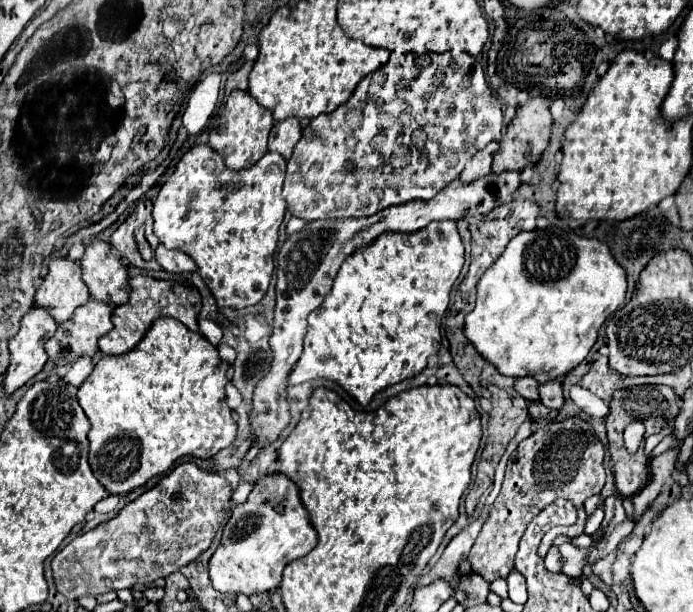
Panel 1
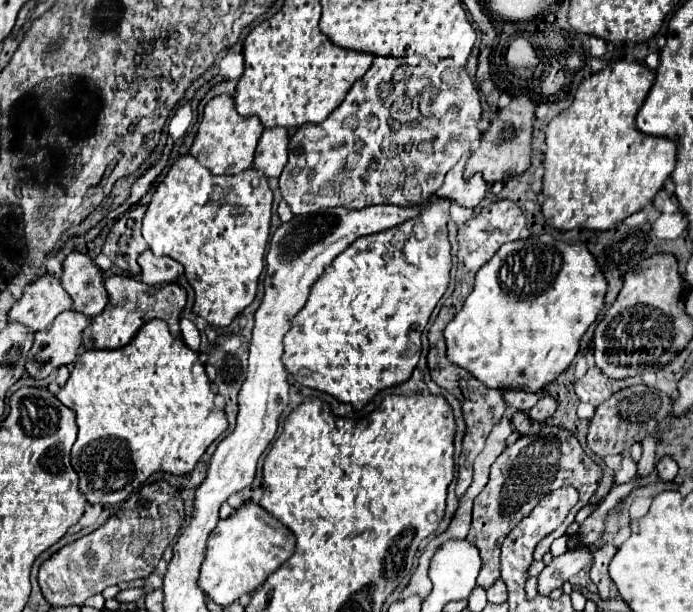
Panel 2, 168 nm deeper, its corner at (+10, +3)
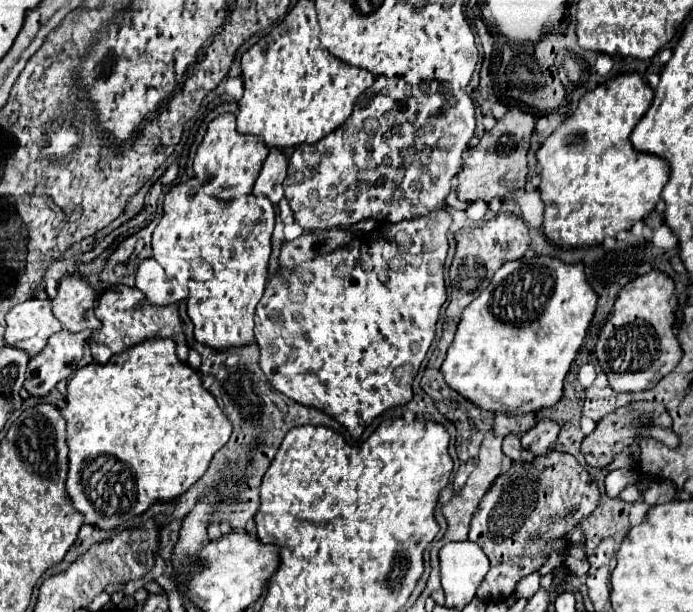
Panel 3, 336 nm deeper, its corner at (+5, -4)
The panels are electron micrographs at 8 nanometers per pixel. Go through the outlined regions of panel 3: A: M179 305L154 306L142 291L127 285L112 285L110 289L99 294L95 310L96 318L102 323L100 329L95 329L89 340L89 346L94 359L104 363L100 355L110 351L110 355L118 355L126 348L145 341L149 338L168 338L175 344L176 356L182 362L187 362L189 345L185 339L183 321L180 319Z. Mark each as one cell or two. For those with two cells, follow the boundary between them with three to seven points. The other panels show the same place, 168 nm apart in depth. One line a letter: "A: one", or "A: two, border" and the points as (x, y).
A: one

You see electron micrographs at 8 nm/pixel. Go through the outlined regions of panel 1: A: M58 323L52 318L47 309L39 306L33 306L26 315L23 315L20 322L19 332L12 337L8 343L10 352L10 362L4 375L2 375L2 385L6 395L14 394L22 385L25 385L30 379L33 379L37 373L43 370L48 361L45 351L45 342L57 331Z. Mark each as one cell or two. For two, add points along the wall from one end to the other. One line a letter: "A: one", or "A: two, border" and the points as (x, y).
A: one

